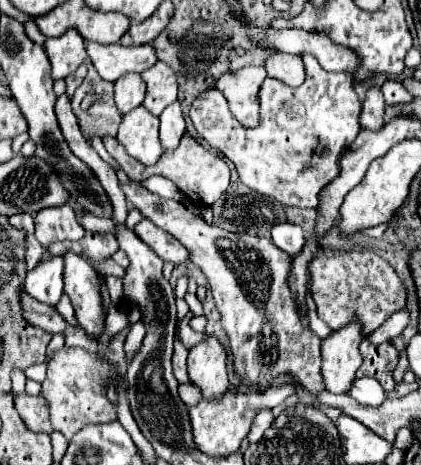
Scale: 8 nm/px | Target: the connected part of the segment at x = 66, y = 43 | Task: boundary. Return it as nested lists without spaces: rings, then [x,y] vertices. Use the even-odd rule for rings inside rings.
[[[76,28],[66,30],[66,34],[62,34],[60,38],[48,38],[44,48],[52,64],[54,80],[66,78],[88,58],[86,42],[84,38],[80,38],[80,34],[76,34]]]

